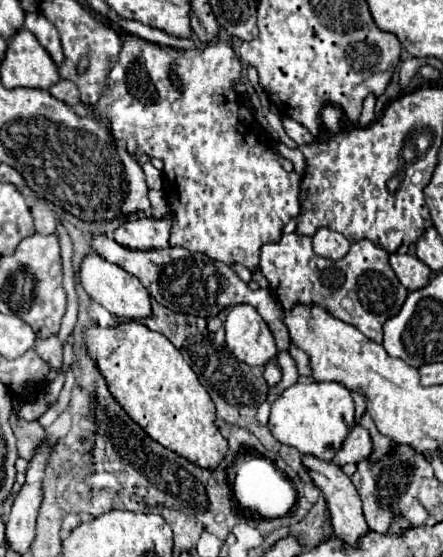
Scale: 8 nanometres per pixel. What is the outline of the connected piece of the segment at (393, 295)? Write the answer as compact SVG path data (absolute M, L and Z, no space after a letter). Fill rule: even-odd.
M293 232L293 234L283 234L281 242L267 242L261 246L259 268L263 276L269 280L269 288L283 308L293 308L297 302L319 304L325 310L329 310L331 316L359 328L367 338L381 342L385 320L401 310L409 294L407 288L397 280L387 260L389 260L389 252L385 252L381 246L375 246L369 240L361 240L351 244L347 256L335 262L317 256L313 252L309 236L299 236ZM343 298L353 300L351 310L343 308Z

